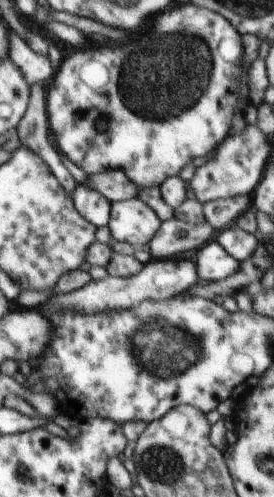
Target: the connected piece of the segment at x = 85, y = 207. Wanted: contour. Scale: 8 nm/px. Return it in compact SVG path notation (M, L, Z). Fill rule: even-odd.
M77 184L72 192L76 209L87 221L101 227L106 227L112 218L112 202L101 192L84 184Z

